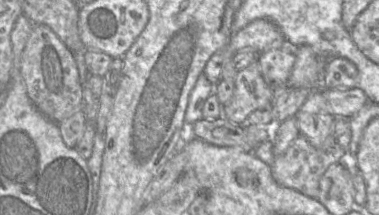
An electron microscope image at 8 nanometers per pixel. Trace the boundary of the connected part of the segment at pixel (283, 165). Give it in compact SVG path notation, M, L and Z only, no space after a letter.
M336 118L332 134L326 139L321 148L316 148L302 135L298 136L288 149L276 156L271 168L274 179L286 188L294 189L312 198L319 195L319 182L329 166L348 157L351 141L351 128L348 119Z

